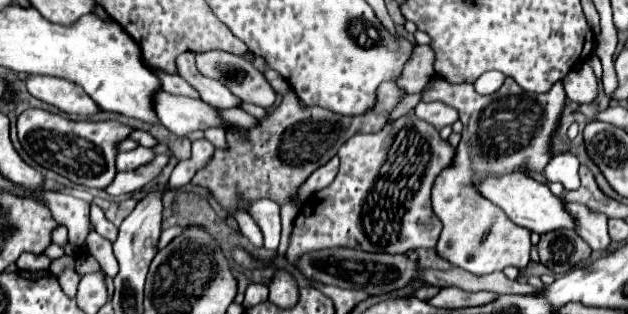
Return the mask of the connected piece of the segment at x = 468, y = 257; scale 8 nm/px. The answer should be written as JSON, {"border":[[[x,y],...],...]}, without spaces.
{"border":[[[505,78],[497,92],[481,96],[475,92],[473,84],[449,84],[439,80],[423,94],[423,100],[445,102],[459,110],[463,120],[463,136],[453,156],[453,164],[437,176],[431,196],[433,212],[443,224],[437,254],[475,276],[503,270],[505,266],[527,266],[531,254],[531,230],[513,224],[501,208],[485,200],[485,196],[477,196],[473,184],[481,184],[481,180],[495,174],[545,170],[553,156],[551,144],[559,130],[561,112],[567,100],[563,84],[553,84],[547,94],[531,94],[521,90],[513,78]]]}

